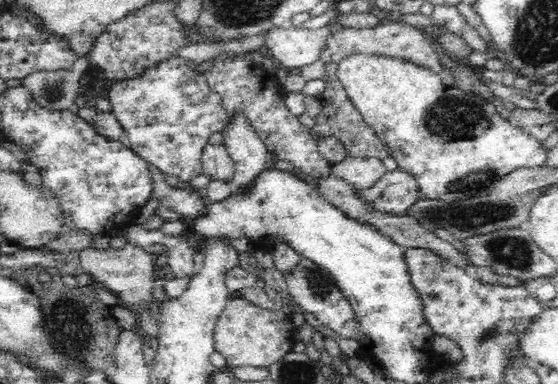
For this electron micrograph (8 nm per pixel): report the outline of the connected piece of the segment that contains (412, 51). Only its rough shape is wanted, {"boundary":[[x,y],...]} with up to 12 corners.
{"boundary":[[401,22],[334,27],[320,59],[352,52],[411,60],[440,73],[423,30]]}

